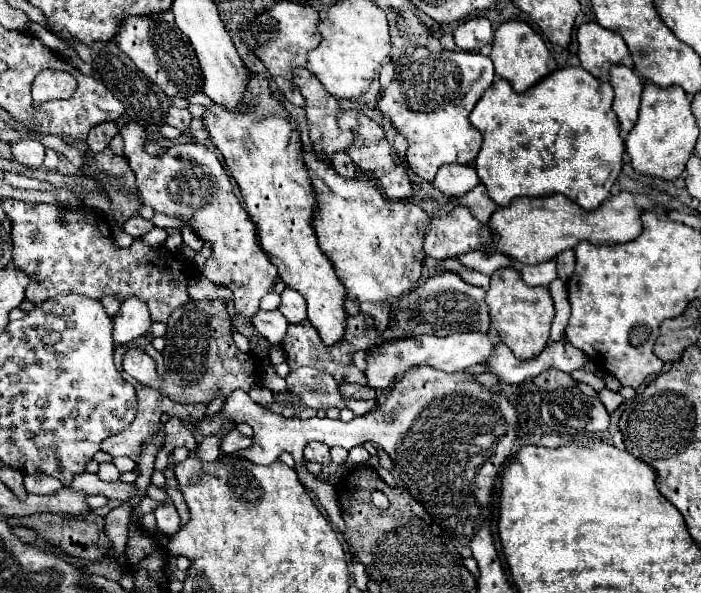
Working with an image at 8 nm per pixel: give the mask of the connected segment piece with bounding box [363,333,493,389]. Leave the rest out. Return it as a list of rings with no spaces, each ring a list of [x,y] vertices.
[[[453,333],[447,337],[435,337],[435,335],[421,335],[417,339],[399,339],[399,341],[389,341],[383,345],[377,345],[375,349],[367,351],[367,369],[363,371],[367,383],[365,387],[371,389],[385,389],[391,385],[393,379],[401,377],[405,371],[417,365],[429,365],[433,369],[441,369],[445,373],[457,373],[465,371],[467,367],[475,363],[483,363],[487,355],[491,355],[493,339],[489,335],[479,335],[479,333]]]

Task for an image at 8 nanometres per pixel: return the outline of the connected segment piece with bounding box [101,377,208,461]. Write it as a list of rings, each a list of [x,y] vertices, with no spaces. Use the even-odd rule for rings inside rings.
[[[127,377],[129,383],[135,385],[137,389],[137,395],[139,395],[139,415],[135,417],[135,423],[131,423],[131,427],[127,427],[125,431],[121,431],[119,435],[113,435],[111,439],[103,441],[103,451],[109,453],[111,457],[119,457],[119,455],[125,455],[125,457],[131,457],[133,461],[139,459],[141,455],[141,447],[143,443],[153,437],[157,431],[159,431],[159,425],[161,425],[161,415],[163,413],[169,413],[169,417],[179,417],[179,419],[185,419],[187,415],[205,415],[207,413],[207,404],[205,403],[191,403],[191,404],[181,404],[175,401],[171,401],[167,395],[163,395],[161,391],[157,389],[151,389],[151,387],[145,387],[141,385],[139,381],[135,381],[133,377]]]

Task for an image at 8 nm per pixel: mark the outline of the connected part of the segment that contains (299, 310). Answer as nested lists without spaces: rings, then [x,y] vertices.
[[[285,289],[281,293],[281,305],[279,311],[287,317],[289,323],[303,323],[307,319],[307,307],[305,307],[305,299],[301,293],[297,293],[295,289]]]

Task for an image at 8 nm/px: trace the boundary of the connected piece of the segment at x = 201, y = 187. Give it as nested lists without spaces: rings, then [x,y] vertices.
[[[133,121],[125,125],[121,135],[125,141],[125,153],[129,155],[129,165],[137,177],[141,203],[153,207],[157,213],[183,217],[201,239],[213,243],[213,253],[205,263],[203,277],[227,285],[235,293],[235,313],[251,323],[251,317],[259,311],[259,299],[273,291],[279,273],[259,247],[255,225],[235,197],[233,185],[215,153],[201,143],[187,143],[173,145],[163,157],[151,157],[143,149],[147,143],[145,129]]]

